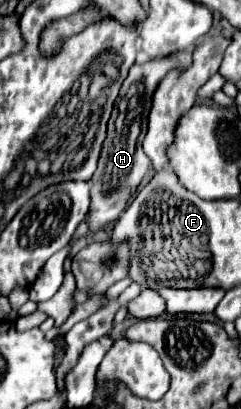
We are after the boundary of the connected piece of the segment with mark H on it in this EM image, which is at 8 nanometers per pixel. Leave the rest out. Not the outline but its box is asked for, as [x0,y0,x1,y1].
[90,51,192,231]

